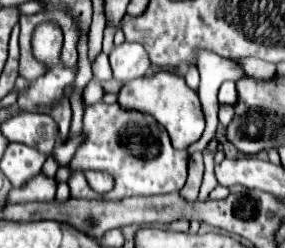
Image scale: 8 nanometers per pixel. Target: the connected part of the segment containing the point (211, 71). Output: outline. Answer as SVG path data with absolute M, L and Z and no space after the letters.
M199 48L199 50L195 50L195 56L197 56L197 68L201 72L201 84L199 84L197 94L201 98L201 106L205 112L206 127L201 138L188 148L189 156L197 151L203 151L217 132L217 108L219 108L217 92L219 92L219 86L225 80L237 82L239 76L243 76L243 70L237 64L213 54L211 50Z

